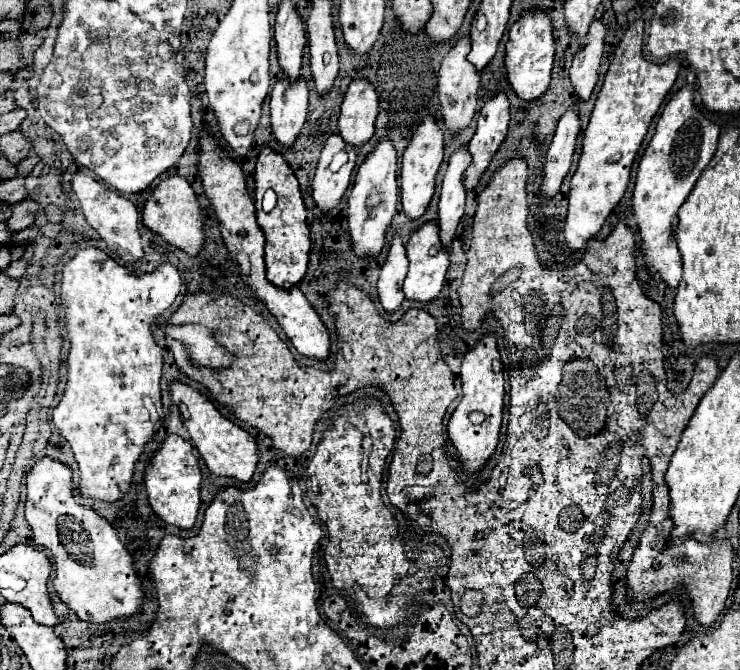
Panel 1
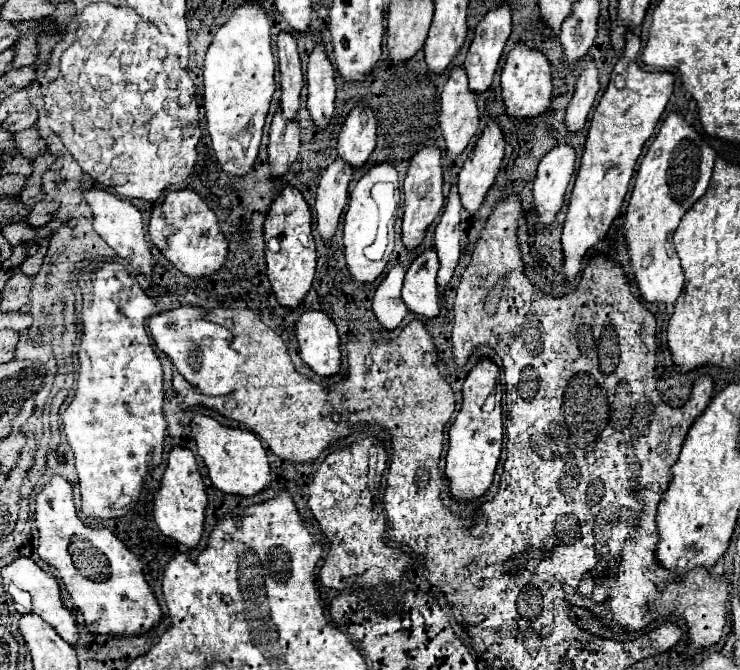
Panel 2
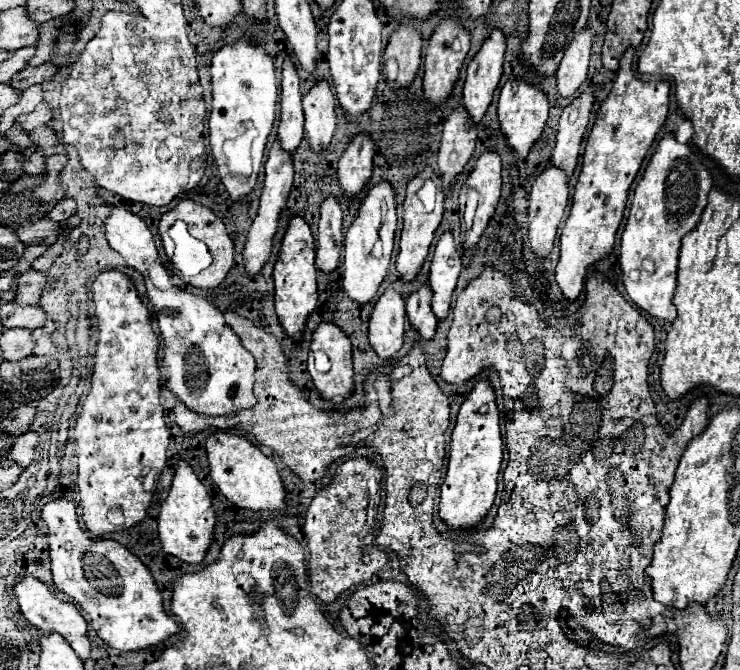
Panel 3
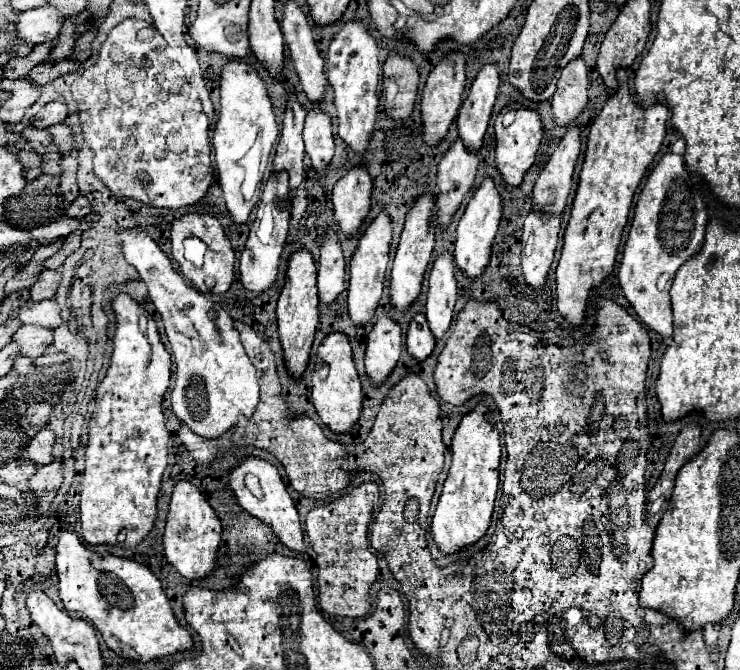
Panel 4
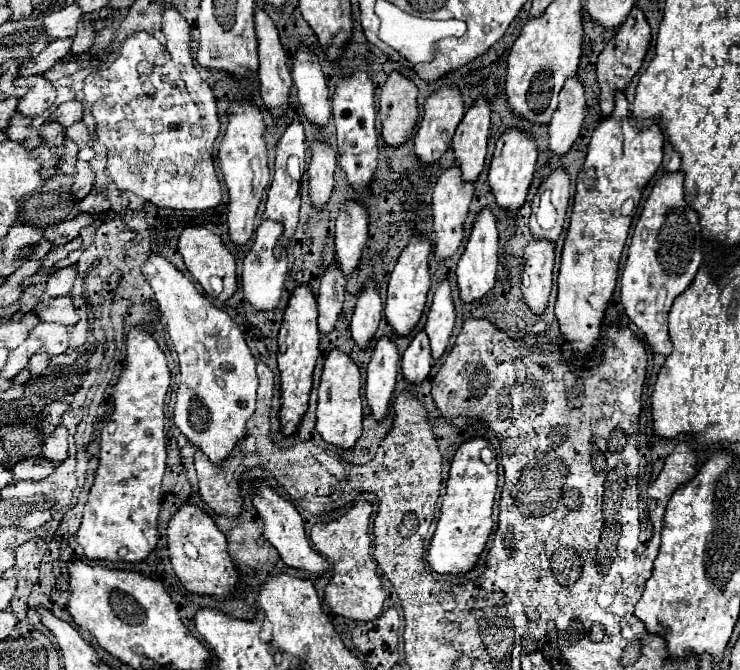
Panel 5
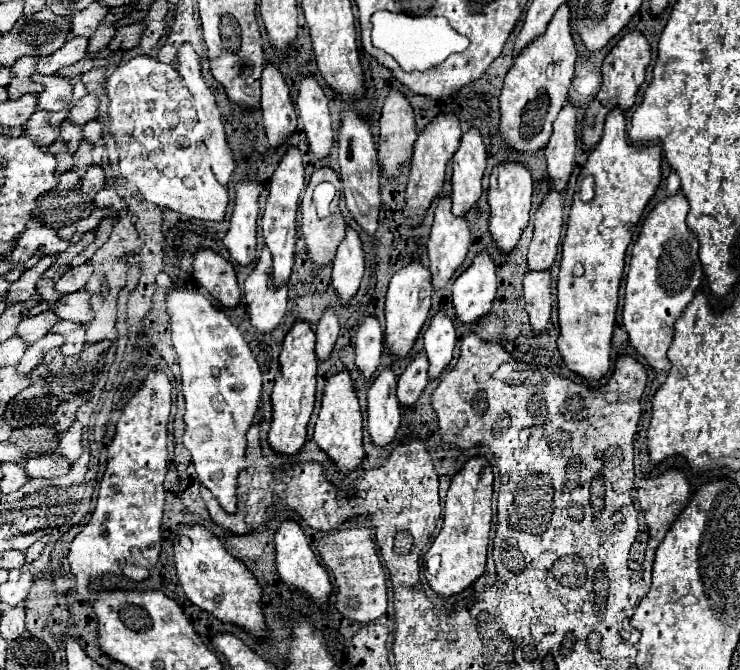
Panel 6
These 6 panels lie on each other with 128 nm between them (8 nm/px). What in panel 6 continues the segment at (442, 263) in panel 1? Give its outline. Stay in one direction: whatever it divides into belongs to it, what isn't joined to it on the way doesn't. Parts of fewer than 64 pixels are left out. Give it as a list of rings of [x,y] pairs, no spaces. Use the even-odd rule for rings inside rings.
[[[422,352],[410,362],[410,366],[398,378],[398,390],[396,390],[398,402],[406,408],[412,408],[426,384],[428,384],[428,358]]]

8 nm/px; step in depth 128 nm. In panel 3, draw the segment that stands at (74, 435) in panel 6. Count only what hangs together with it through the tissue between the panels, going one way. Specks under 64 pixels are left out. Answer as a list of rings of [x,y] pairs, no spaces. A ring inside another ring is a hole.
[[[26,432],[26,434],[22,434],[16,442],[14,442],[14,446],[12,446],[12,450],[10,450],[10,458],[14,460],[14,462],[18,462],[22,468],[28,468],[34,460],[34,450],[36,450],[36,446],[38,446],[38,434],[36,432]]]

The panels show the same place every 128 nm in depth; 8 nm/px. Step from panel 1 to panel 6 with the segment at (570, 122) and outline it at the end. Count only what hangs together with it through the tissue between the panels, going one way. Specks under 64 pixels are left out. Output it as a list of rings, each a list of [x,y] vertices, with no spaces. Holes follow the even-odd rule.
[[[528,272],[524,278],[524,298],[530,316],[530,326],[536,334],[542,334],[550,320],[550,272]]]

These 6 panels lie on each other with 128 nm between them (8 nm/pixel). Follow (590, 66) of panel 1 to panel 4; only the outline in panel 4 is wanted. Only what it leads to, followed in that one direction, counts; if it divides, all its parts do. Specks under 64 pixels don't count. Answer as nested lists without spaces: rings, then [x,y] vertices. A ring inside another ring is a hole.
[[[572,126],[568,128],[566,136],[550,156],[546,168],[540,172],[536,184],[534,184],[534,196],[532,206],[536,212],[546,210],[548,200],[548,188],[556,188],[556,204],[550,206],[550,214],[562,214],[570,188],[572,188],[572,174],[574,166],[580,154],[580,128]]]

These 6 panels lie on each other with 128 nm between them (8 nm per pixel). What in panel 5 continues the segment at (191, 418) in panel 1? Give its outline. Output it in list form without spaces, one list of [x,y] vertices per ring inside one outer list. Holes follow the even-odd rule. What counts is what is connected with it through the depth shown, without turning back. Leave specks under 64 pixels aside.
[[[264,482],[253,483],[252,502],[258,510],[258,514],[262,516],[264,520],[264,526],[266,526],[266,538],[270,540],[270,544],[278,550],[282,562],[290,568],[296,568],[296,570],[306,570],[314,576],[324,576],[328,572],[328,560],[324,556],[320,556],[318,552],[314,552],[310,548],[310,542],[306,538],[306,532],[304,532],[304,522],[298,514],[298,510],[288,502],[284,500],[282,496],[278,496],[276,492],[272,492]]]

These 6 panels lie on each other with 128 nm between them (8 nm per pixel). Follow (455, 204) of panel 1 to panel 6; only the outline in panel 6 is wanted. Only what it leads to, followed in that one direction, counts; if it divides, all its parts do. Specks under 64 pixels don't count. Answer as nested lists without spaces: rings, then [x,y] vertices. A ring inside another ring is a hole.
[[[438,312],[428,330],[424,332],[424,352],[428,356],[430,368],[428,368],[428,378],[438,378],[444,368],[452,362],[454,358],[454,346],[456,346],[456,332],[454,324],[450,318],[446,318],[444,312]]]

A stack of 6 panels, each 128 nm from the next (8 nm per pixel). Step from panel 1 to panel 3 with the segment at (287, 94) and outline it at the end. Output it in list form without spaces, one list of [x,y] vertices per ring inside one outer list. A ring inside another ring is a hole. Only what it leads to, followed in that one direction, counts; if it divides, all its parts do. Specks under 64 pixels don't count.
[[[276,142],[270,148],[268,160],[264,164],[264,172],[266,172],[266,178],[264,178],[264,188],[262,188],[262,196],[260,196],[258,216],[252,222],[250,232],[246,236],[246,244],[244,244],[244,266],[246,266],[246,272],[250,276],[260,274],[264,264],[268,262],[268,258],[272,254],[272,240],[274,240],[276,230],[278,230],[278,220],[280,220],[280,214],[282,214],[282,210],[286,206],[286,198],[288,198],[288,194],[292,190],[294,168],[292,168],[292,160],[288,160],[288,156],[284,156],[284,152],[280,152],[280,142]]]

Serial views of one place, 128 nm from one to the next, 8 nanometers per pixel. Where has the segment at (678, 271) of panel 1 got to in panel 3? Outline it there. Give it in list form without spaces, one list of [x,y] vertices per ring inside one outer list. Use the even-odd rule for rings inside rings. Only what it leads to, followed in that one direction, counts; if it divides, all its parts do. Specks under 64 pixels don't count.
[[[672,134],[664,136],[658,142],[656,152],[652,154],[642,180],[634,190],[634,200],[628,216],[628,224],[622,232],[622,246],[620,246],[620,268],[622,268],[622,282],[630,296],[630,300],[660,322],[674,322],[676,306],[672,304],[672,294],[676,290],[676,268],[678,268],[678,252],[682,238],[696,228],[700,216],[708,202],[708,192],[712,188],[712,178],[708,168],[702,162],[702,156],[692,150],[690,144],[680,144]]]

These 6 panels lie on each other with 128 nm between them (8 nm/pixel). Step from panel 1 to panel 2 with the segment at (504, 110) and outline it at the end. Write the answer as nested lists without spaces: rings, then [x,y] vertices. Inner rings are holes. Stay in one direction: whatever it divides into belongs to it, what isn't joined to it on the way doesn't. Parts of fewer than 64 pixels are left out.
[[[490,122],[470,152],[464,168],[458,174],[458,194],[470,216],[482,206],[486,192],[496,182],[504,158],[504,138],[496,122]]]

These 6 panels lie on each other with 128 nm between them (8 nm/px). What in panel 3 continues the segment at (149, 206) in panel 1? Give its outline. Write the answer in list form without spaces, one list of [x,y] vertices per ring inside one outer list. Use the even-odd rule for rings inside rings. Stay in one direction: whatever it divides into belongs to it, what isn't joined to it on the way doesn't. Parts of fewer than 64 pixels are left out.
[[[180,200],[176,208],[166,212],[160,218],[160,238],[162,238],[169,263],[176,271],[181,272],[179,276],[186,284],[192,284],[196,288],[204,288],[204,290],[218,288],[234,264],[234,244],[230,236],[226,234],[224,222],[210,208],[198,202]],[[168,228],[170,228],[169,232]],[[168,235],[172,240],[168,238]]]

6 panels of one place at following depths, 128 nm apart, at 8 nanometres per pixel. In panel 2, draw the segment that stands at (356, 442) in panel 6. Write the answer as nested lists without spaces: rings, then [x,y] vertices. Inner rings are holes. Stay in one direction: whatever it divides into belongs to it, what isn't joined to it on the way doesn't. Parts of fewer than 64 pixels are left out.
[[[306,310],[296,324],[300,356],[310,370],[322,378],[334,376],[342,366],[340,338],[336,324],[318,310]]]

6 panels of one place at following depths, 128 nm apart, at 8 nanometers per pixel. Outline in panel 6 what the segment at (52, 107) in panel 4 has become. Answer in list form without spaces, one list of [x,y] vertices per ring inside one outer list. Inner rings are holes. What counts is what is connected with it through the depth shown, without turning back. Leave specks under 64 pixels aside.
[[[88,94],[88,96],[84,96],[80,102],[76,102],[70,108],[70,118],[68,120],[72,120],[78,126],[84,126],[86,122],[98,118],[98,106],[100,106],[98,96],[96,94]]]

